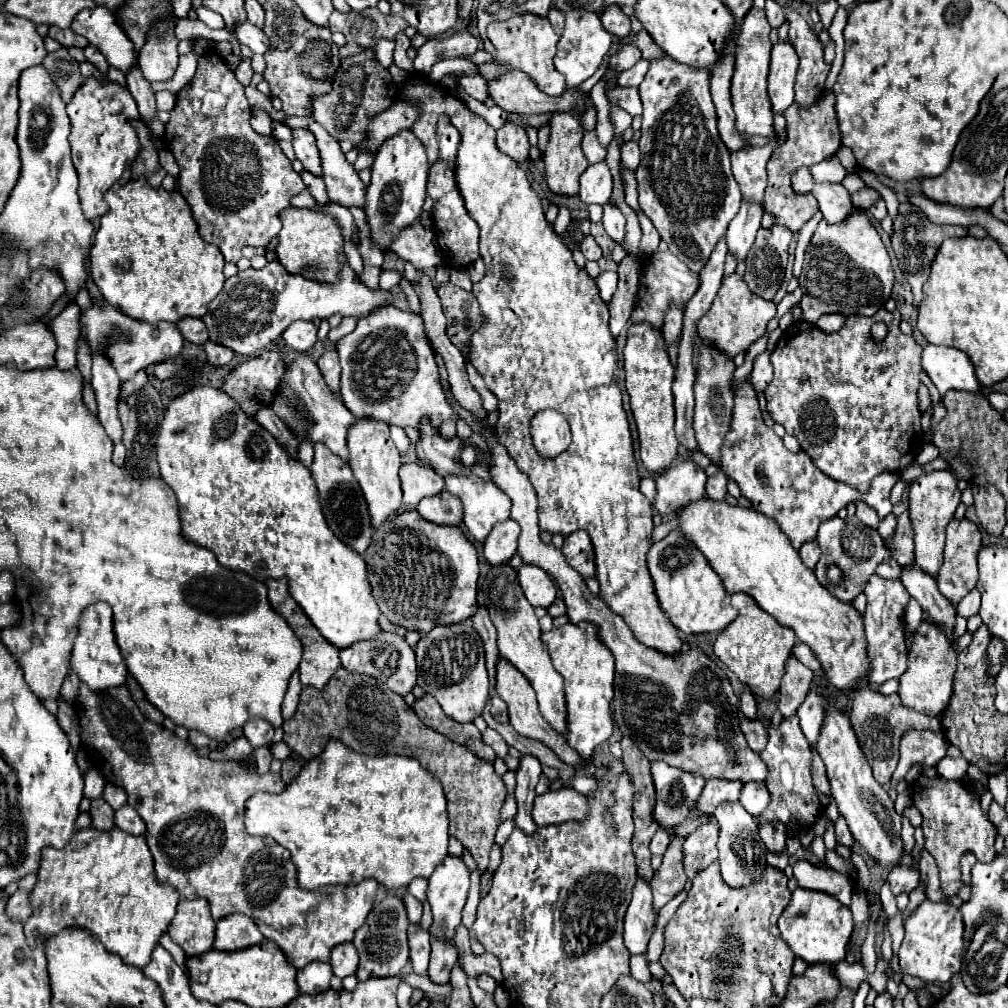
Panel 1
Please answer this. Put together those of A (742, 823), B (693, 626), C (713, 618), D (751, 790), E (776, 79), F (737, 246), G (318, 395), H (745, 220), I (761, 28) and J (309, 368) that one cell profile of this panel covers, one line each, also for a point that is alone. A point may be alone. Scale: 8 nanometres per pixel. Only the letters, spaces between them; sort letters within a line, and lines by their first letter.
A
B C
D
E
F H
G J
I

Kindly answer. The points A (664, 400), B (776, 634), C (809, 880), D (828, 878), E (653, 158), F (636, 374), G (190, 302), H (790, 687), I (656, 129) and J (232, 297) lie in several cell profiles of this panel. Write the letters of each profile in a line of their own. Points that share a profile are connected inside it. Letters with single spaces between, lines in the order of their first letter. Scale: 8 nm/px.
A F
B
C D
E I
G
H
J

